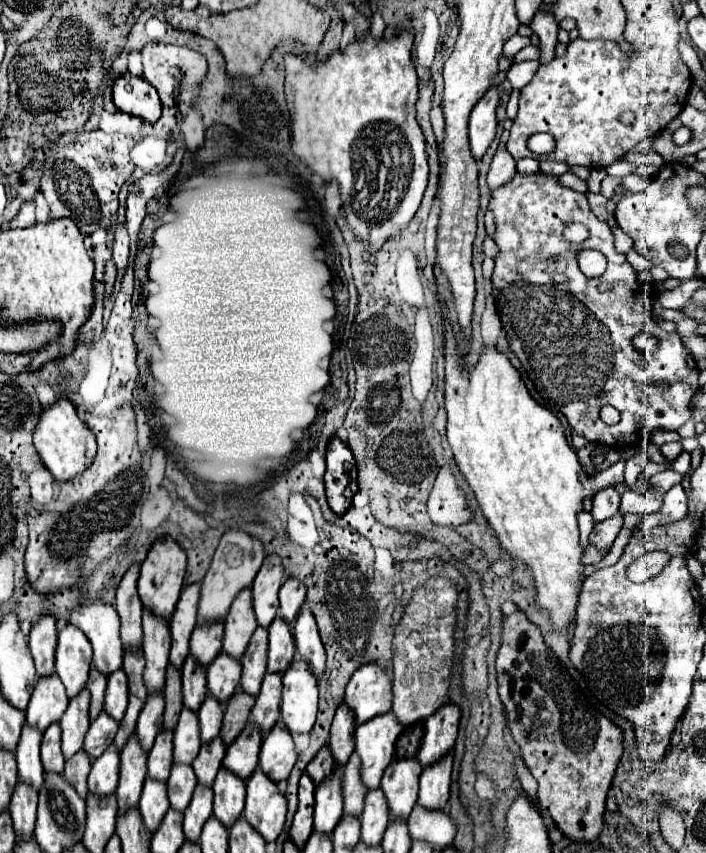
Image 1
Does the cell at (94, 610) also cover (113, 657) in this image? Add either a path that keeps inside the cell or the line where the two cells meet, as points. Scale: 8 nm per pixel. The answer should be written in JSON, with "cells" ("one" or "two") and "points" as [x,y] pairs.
{"cells":"one","points":[[105,634]]}

